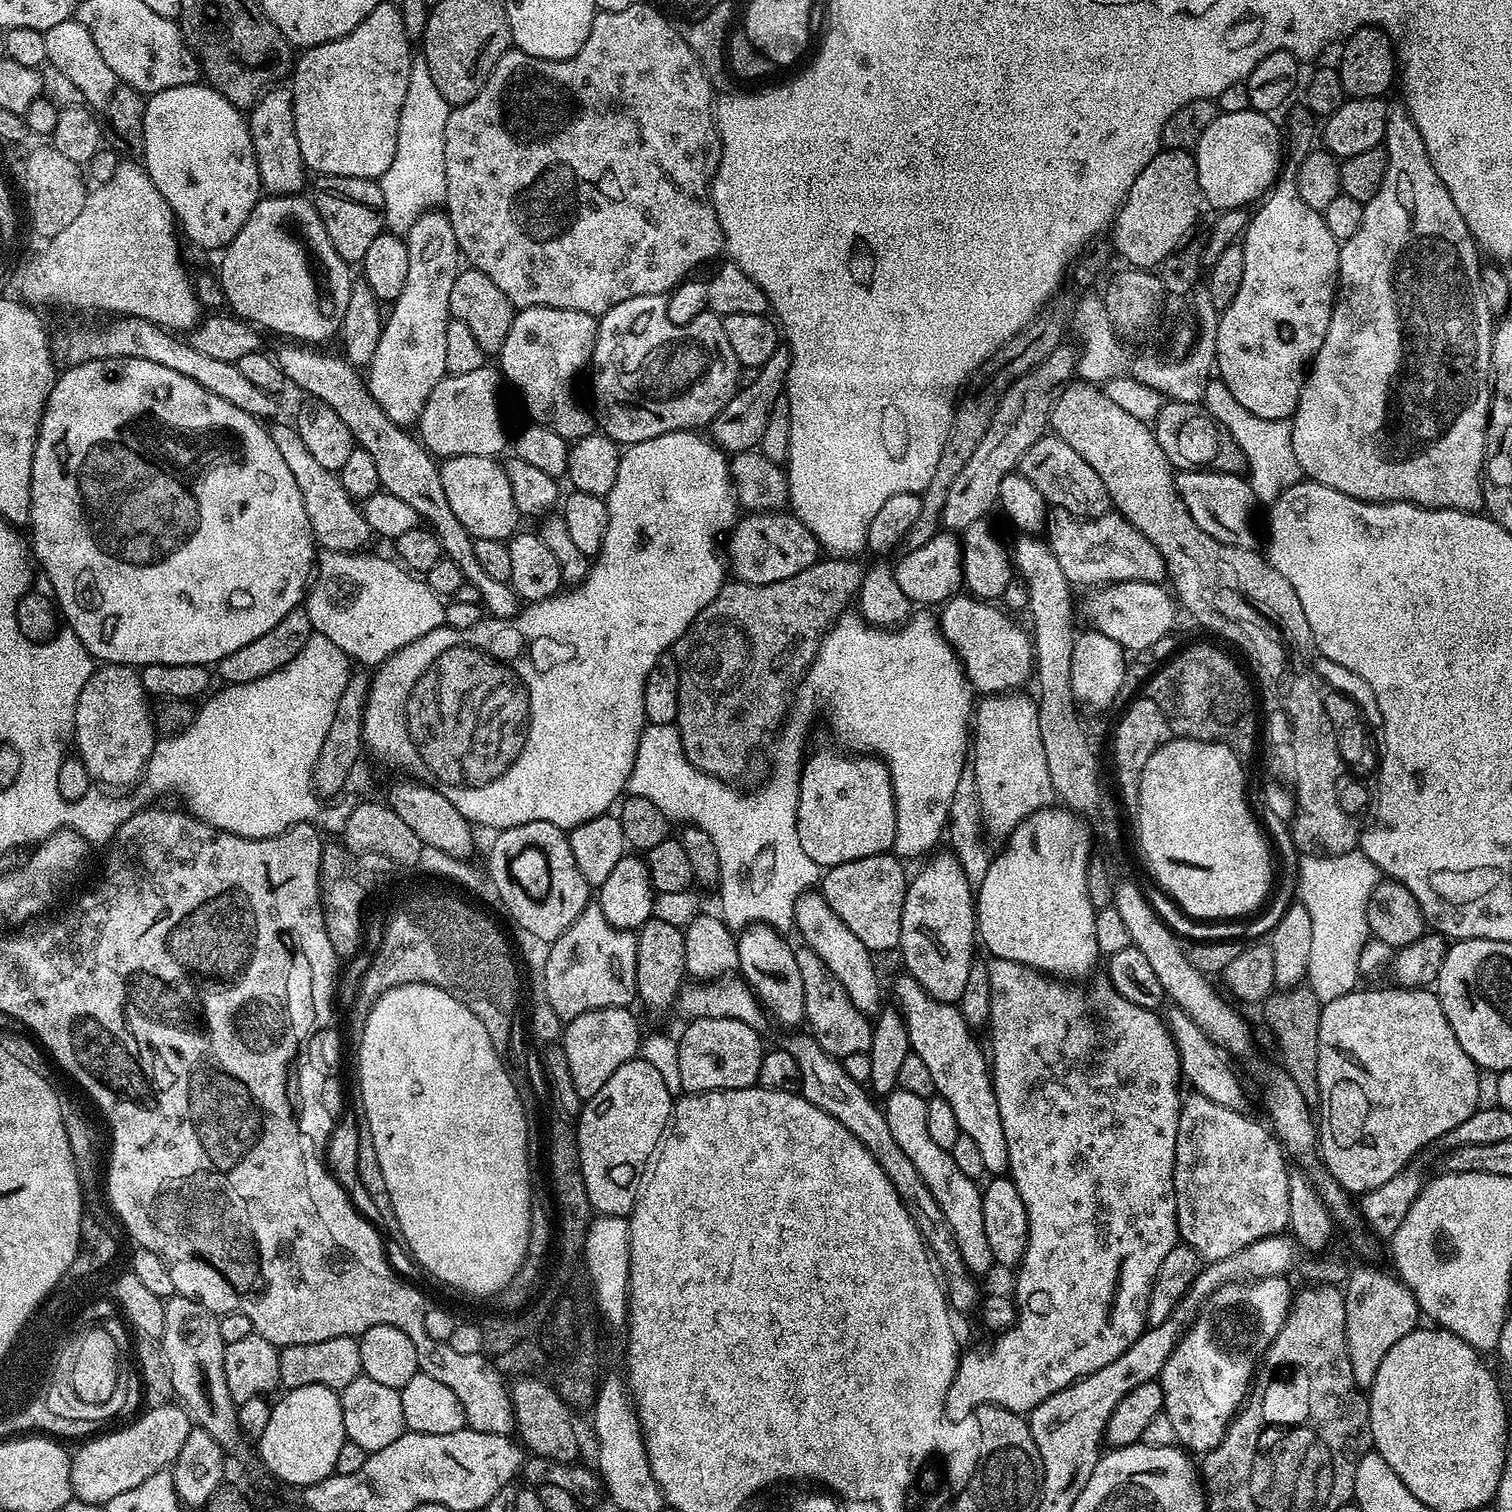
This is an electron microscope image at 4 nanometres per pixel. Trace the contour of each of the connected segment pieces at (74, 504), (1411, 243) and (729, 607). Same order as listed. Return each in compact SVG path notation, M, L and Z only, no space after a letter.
M146 358L91 360L73 368L65 367L57 375L34 446L28 521L32 528L30 551L35 563L44 567L47 587L67 627L80 639L80 647L104 664L215 666L226 654L234 654L234 650L242 650L254 638L262 638L266 630L274 630L290 610L301 607L318 560L318 545L312 539L298 482L294 482L294 474L290 474L282 454L278 454L271 431L257 417L246 414L246 410L230 406L226 398L202 390L186 374L158 366L158 362L146 362Z
M1393 103L1388 109L1382 147L1388 154L1385 177L1382 178L1378 192L1364 204L1362 226L1358 226L1358 234L1341 243L1338 291L1336 302L1332 306L1330 326L1318 354L1312 359L1310 371L1305 375L1296 411L1291 417L1294 458L1298 458L1298 466L1307 479L1322 486L1330 486L1334 490L1342 490L1342 494L1350 494L1350 498L1375 504L1406 502L1423 508L1453 508L1459 512L1475 512L1484 502L1482 473L1488 415L1492 405L1494 331L1494 314L1486 306L1486 298L1482 298L1481 253L1462 214L1458 214L1458 206L1454 206L1454 198L1450 198L1450 190L1442 186L1442 178L1438 178L1430 162L1430 154L1426 154L1426 142L1422 142L1422 134L1418 134L1418 126L1412 121L1403 103Z
M821 558L806 570L802 570L790 578L782 578L782 582L770 582L769 584L725 583L720 593L710 602L710 606L702 609L698 618L694 618L692 625L677 638L674 645L674 655L680 671L680 685L678 686L678 714L676 715L675 726L682 738L682 750L695 768L702 770L708 776L716 776L719 780L736 782L736 779L747 770L748 763L752 760L752 751L771 732L776 734L781 731L782 725L789 715L787 712L790 712L794 693L797 691L800 681L804 679L804 675L808 673L808 668L816 660L816 652L820 648L820 639L847 609L844 608L848 604L847 598L844 597L848 592L847 586L844 585L844 564L845 561L840 558Z

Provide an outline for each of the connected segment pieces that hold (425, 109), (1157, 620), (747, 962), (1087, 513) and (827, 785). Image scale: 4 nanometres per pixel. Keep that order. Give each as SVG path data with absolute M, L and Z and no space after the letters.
M423 58L413 59L410 86L398 118L398 146L394 162L378 178L384 199L387 231L407 234L423 212L439 209L446 198L446 118L450 106L438 90Z
M1122 580L1100 586L1084 604L1084 612L1096 623L1095 631L1106 638L1114 638L1118 646L1132 652L1152 648L1176 624L1178 604L1167 587L1141 580Z
M749 924L736 939L738 972L745 984L759 1000L765 1013L788 1030L796 1030L805 1023L802 973L798 970L796 948L784 941L785 937L768 924Z
M1046 434L1041 440L1034 442L1034 446L1026 450L1026 454L1022 454L1018 472L1030 482L1034 482L1034 486L1038 486L1042 498L1047 500L1052 508L1066 510L1070 516L1095 518L1109 511L1110 501L1102 478L1094 474L1086 458L1080 457L1070 446L1066 446L1066 442L1062 442L1062 438L1054 434Z
M820 748L805 759L800 769L798 790L798 842L809 858L827 870L842 862L854 862L858 858L878 856L889 851L897 843L896 803L892 793L892 779L883 760L871 754L835 752L832 748Z

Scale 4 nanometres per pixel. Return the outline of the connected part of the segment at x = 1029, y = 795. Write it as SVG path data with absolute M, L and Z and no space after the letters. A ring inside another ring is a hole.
M988 694L974 708L974 743L970 748L970 769L977 780L978 798L981 800L983 831L989 836L1007 838L1027 816L1053 803L1054 793L1047 769L1042 733L1038 726L1037 701L1024 694Z

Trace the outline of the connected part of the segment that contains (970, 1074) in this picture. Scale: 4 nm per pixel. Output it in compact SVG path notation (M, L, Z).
M901 974L892 984L897 1009L903 1010L906 1030L910 1034L912 1052L926 1062L934 1077L936 1095L946 1098L958 1118L963 1135L978 1145L982 1166L989 1177L1003 1176L1008 1172L1010 1154L1006 1150L1006 1130L1002 1130L1002 1114L998 1114L998 1098L994 1094L990 1060L975 1040L973 1029L962 1018L956 1004L935 1000L913 976Z

